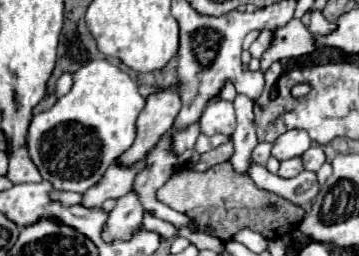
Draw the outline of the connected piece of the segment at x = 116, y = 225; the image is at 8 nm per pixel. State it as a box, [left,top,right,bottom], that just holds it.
[103,192,143,240]

